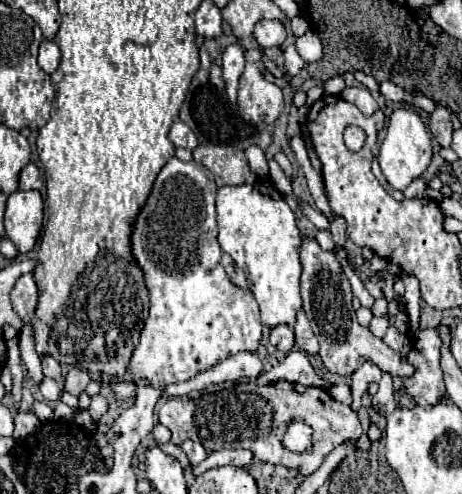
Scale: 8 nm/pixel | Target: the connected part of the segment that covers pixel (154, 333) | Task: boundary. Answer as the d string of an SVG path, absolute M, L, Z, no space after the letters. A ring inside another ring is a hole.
M171 157L159 171L149 199L135 217L131 233L131 253L143 271L149 293L149 319L141 329L139 345L133 349L129 369L135 381L147 379L151 387L161 389L169 383L193 379L239 351L257 351L263 325L259 321L259 305L251 291L231 283L221 265L221 247L217 243L215 223L215 181L207 175L205 165L197 161L179 161Z

